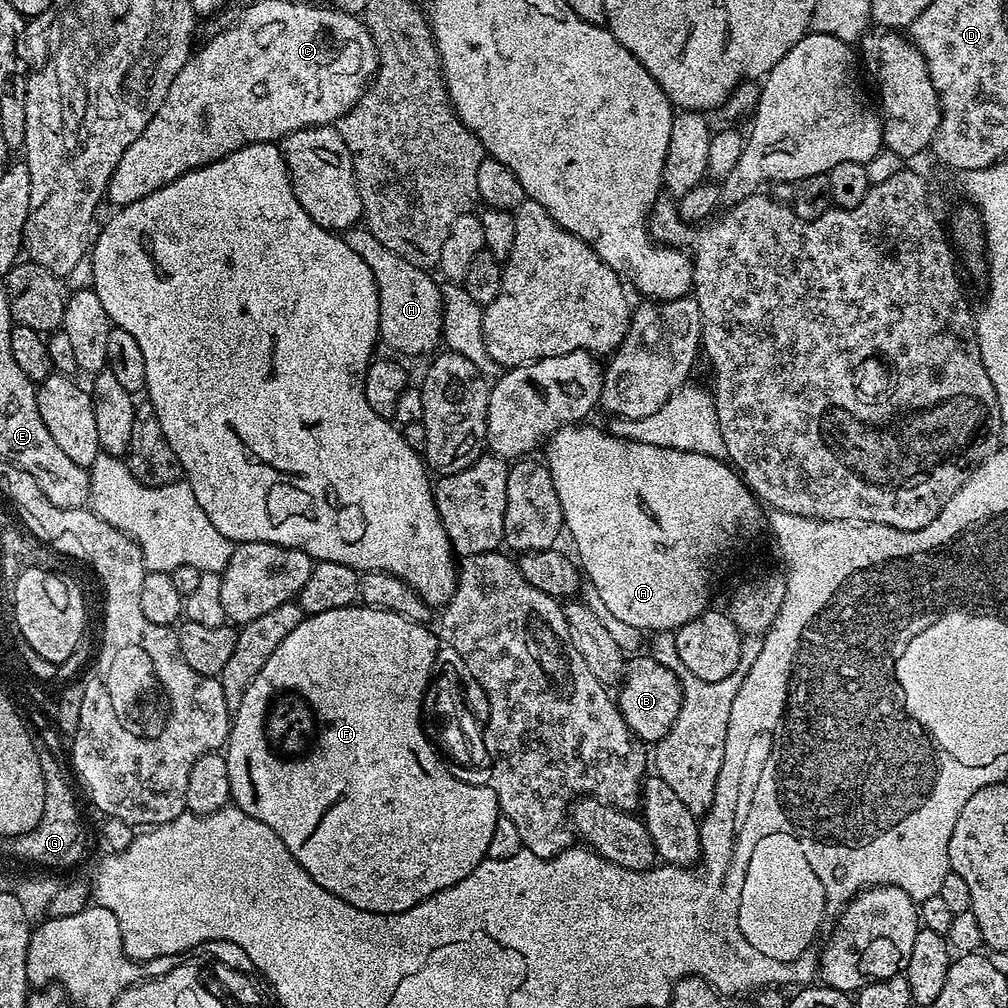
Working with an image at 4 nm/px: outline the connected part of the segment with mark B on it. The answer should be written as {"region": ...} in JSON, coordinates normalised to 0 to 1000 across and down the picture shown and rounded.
{"region":[[[645,649],[635,651],[622,660],[614,680],[613,701],[621,720],[639,735],[640,739],[650,740],[669,720],[673,712],[675,697],[678,694],[678,685],[675,675],[669,666],[662,664]]]}

